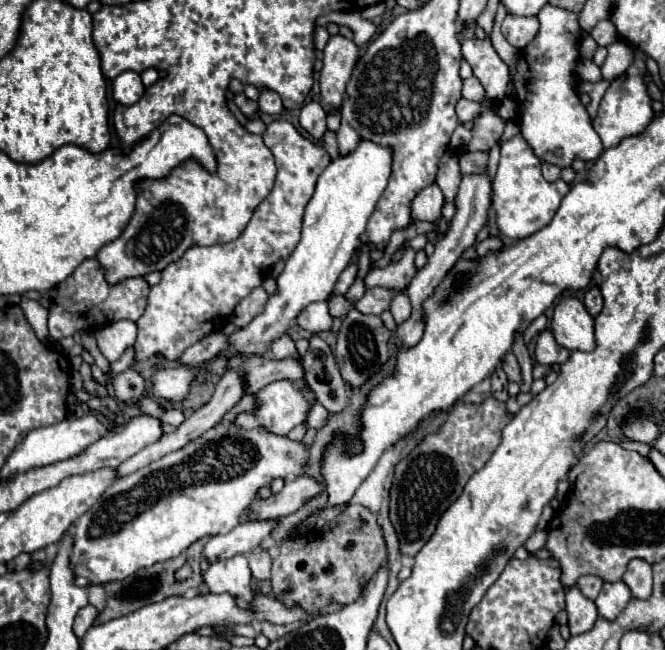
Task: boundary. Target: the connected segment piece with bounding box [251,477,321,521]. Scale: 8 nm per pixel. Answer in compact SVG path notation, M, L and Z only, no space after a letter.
M297 477L291 483L285 483L285 487L279 493L273 493L267 499L255 499L251 503L251 519L253 521L267 521L267 519L279 519L293 511L297 511L307 499L321 493L321 485L311 477Z

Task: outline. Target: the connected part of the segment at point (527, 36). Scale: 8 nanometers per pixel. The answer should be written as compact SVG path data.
M507 15L501 31L505 35L505 39L517 47L523 49L539 31L539 19L537 17L517 17L517 15Z

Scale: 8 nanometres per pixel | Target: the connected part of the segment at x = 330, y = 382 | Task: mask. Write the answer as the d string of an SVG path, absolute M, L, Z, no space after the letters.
M313 335L309 339L309 349L303 355L303 369L305 369L307 385L313 389L317 401L327 411L337 413L345 409L347 405L345 383L335 363L333 351L319 335Z

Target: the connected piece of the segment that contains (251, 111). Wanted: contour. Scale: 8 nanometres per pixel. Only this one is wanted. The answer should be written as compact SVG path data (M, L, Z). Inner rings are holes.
M243 93L241 95L237 95L235 97L235 103L237 103L237 107L241 109L241 113L245 115L245 117L253 117L257 111L259 111L259 105L255 103L255 101L251 101L251 99L247 99Z

